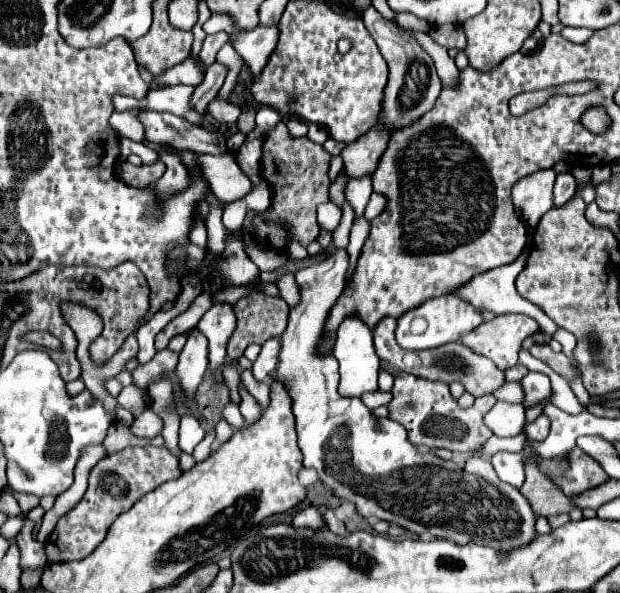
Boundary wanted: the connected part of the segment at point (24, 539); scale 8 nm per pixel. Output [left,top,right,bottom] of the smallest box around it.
[17,521,47,571]

